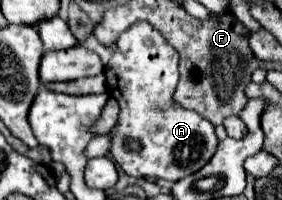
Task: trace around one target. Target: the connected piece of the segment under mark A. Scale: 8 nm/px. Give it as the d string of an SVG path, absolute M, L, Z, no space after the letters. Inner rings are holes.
M138 22L122 32L112 58L104 68L104 76L108 94L120 102L118 124L108 132L112 140L110 154L128 176L176 182L210 162L218 146L214 126L206 118L198 116L198 112L184 110L172 102L180 76L178 52L152 24ZM126 138L140 140L142 150L126 152Z

